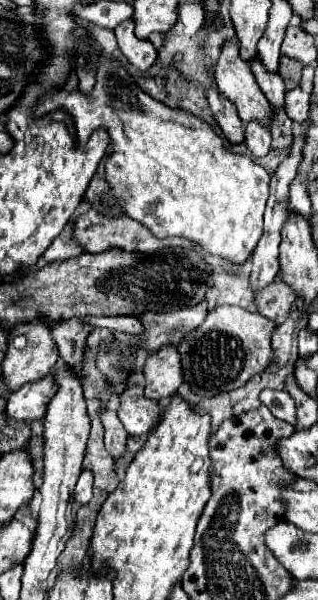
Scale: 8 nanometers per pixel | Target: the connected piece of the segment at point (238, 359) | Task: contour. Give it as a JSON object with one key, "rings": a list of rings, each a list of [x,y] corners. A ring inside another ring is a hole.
{"rings":[[[214,307],[208,311],[206,321],[184,341],[178,351],[182,355],[184,379],[200,397],[214,397],[216,393],[228,393],[242,387],[248,377],[264,373],[274,361],[272,333],[276,323],[260,313],[252,313],[240,307]]]}

